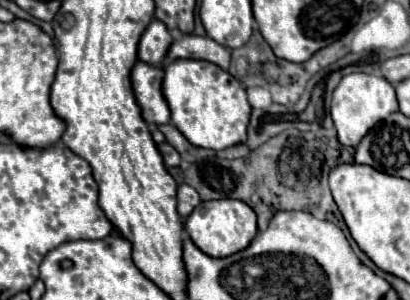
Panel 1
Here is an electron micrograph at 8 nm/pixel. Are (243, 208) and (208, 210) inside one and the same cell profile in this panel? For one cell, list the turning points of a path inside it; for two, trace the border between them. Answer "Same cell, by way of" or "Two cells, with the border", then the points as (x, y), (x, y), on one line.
Same cell, by way of (237, 205)

